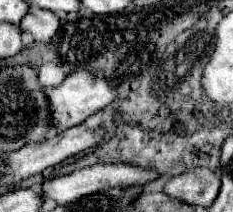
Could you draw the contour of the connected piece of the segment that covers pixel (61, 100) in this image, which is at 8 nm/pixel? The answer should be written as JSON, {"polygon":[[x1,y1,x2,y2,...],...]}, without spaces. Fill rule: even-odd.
{"polygon":[[78,70,70,76,66,76,66,80,56,86,56,88,48,88,48,98,52,104,52,112,54,112,54,122,58,126,58,130,68,130,76,124,82,124,90,114,102,110,104,106,108,106,110,102,114,102,116,98,116,90,114,86,110,86,110,82,106,78,102,78,102,74,94,74,90,70]]}

